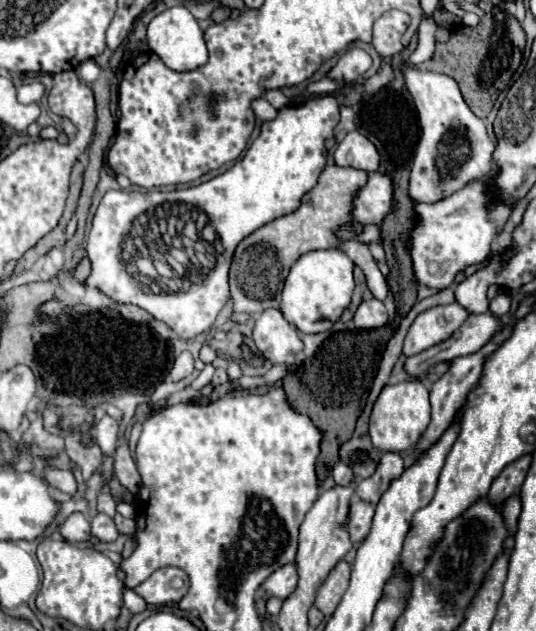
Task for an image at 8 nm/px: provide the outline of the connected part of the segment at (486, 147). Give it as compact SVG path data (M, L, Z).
M410 63L402 65L402 73L406 87L414 99L422 127L418 151L412 161L410 195L420 203L436 203L462 189L468 181L472 181L472 177L486 173L494 165L492 153L496 149L496 143L490 139L486 123L476 117L466 105L452 77L432 71L420 71Z

